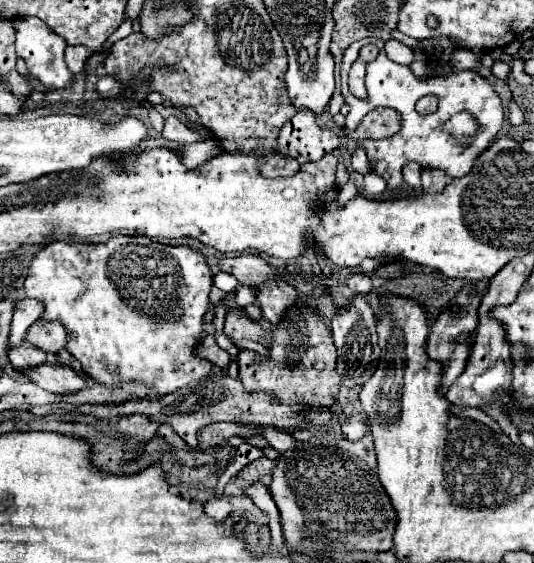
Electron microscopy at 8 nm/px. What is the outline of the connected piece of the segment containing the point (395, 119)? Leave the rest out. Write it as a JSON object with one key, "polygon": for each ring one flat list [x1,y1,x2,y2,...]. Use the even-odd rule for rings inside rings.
{"polygon":[[376,107,372,109,356,127,356,131,348,131,346,127,342,129,344,135,352,139,384,139,392,137,396,131,400,131,402,119,400,113,390,109,390,107]]}

